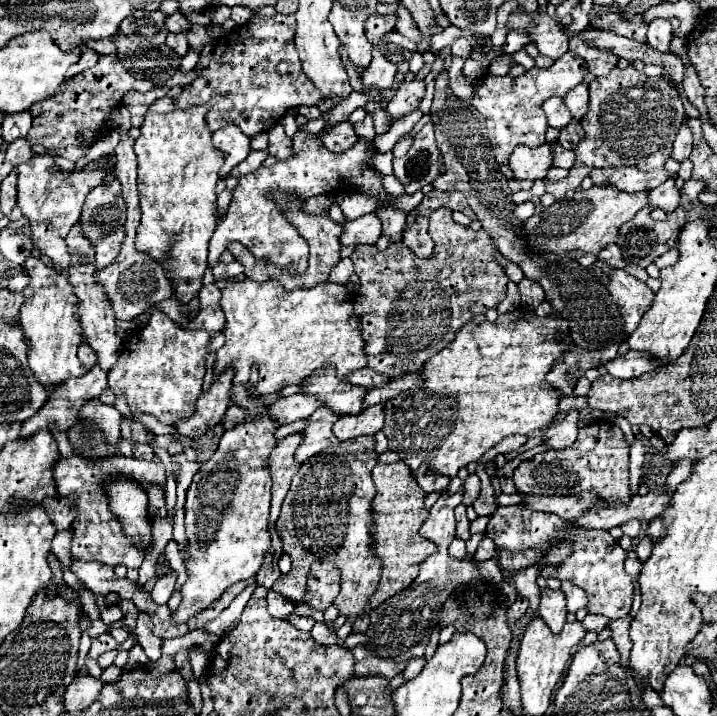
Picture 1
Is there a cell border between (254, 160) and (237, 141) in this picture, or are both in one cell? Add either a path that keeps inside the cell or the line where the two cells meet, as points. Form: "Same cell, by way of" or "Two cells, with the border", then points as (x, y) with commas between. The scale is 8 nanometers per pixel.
Two cells, with the border (231, 174), (233, 168), (243, 162), (249, 155), (249, 152), (252, 151)

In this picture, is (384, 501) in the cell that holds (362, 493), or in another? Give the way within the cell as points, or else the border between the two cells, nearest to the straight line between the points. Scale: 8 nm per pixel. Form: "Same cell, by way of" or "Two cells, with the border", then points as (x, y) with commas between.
Two cells, with the border (380, 581), (382, 562), (374, 555), (374, 514), (372, 511), (372, 503), (377, 495), (377, 487), (372, 477), (372, 471), (378, 463)

